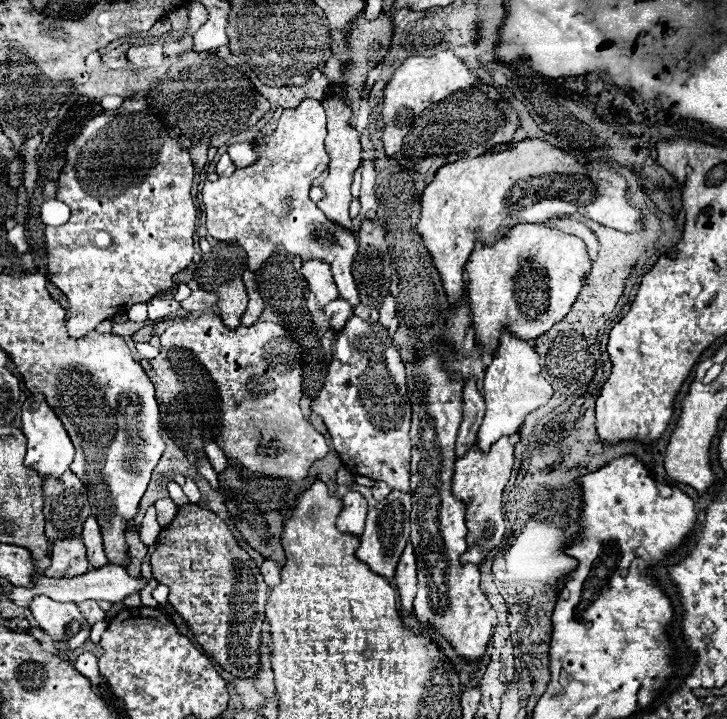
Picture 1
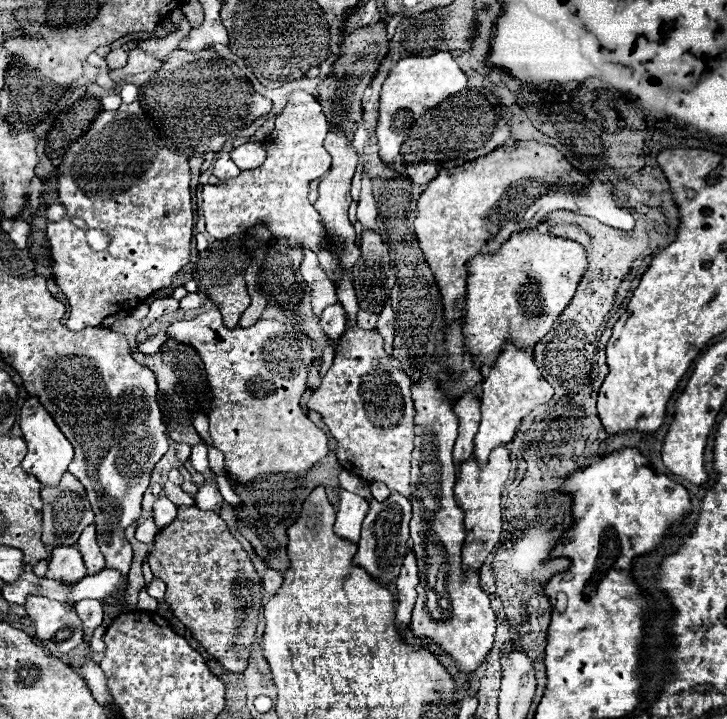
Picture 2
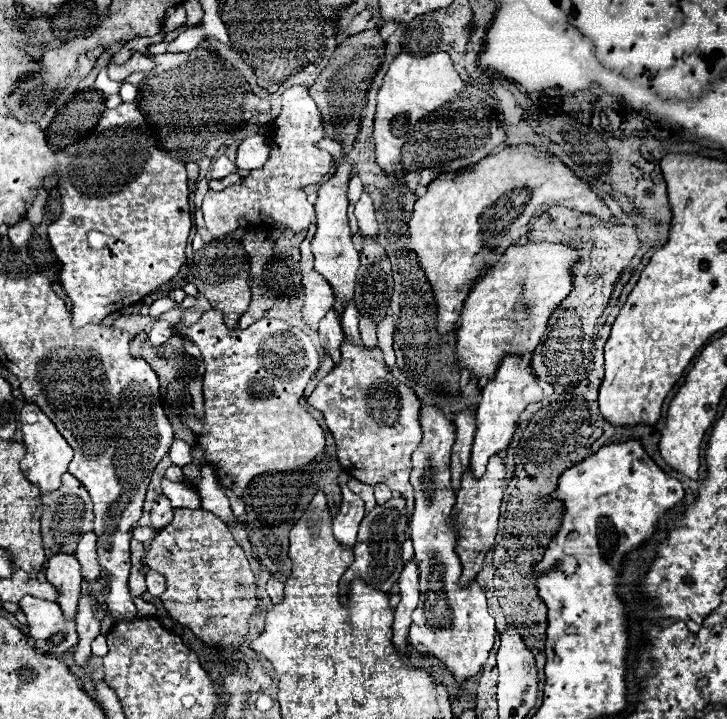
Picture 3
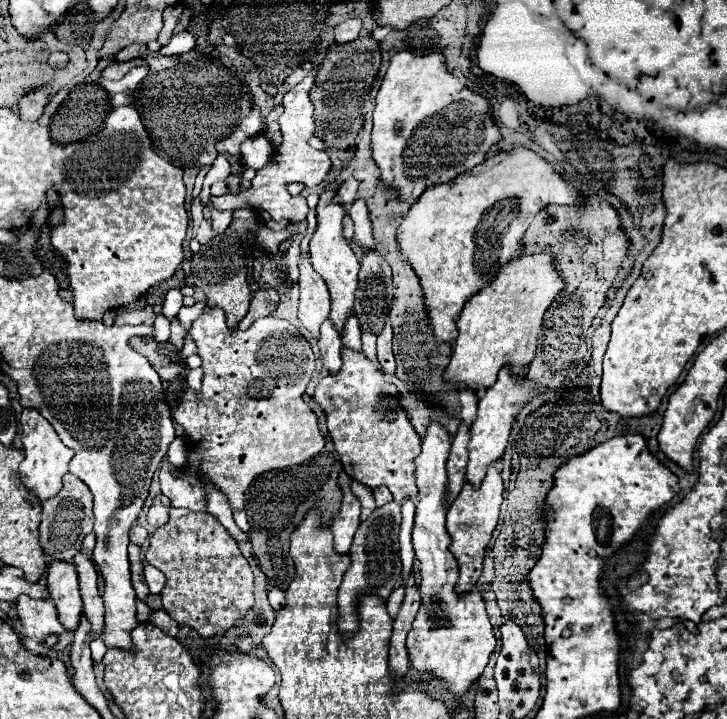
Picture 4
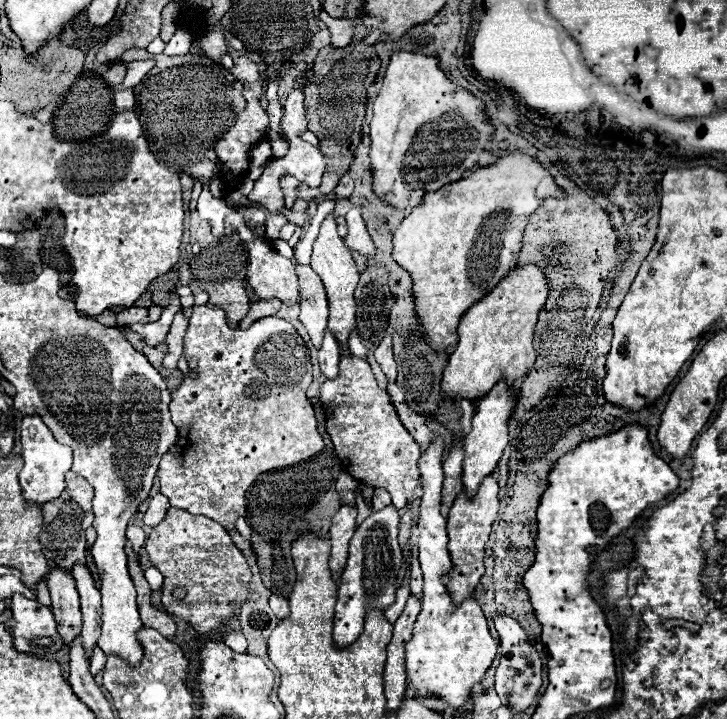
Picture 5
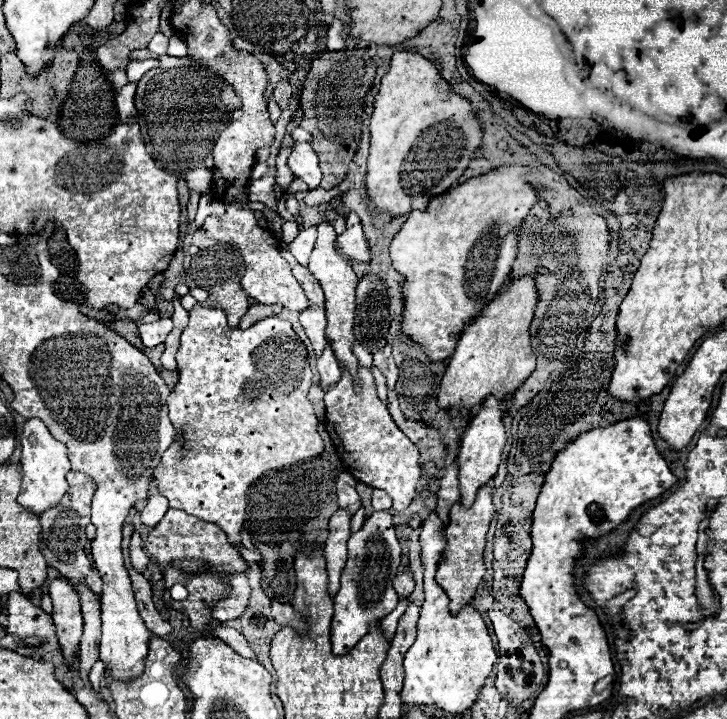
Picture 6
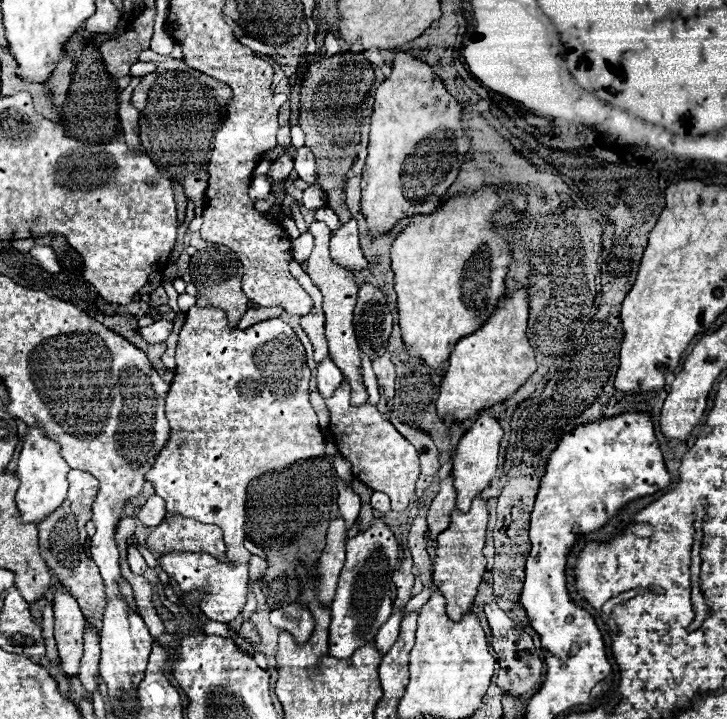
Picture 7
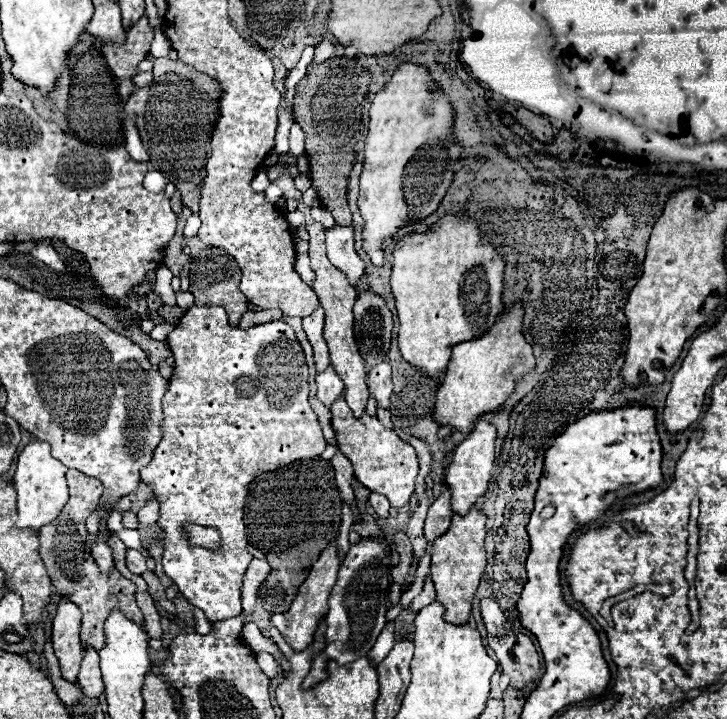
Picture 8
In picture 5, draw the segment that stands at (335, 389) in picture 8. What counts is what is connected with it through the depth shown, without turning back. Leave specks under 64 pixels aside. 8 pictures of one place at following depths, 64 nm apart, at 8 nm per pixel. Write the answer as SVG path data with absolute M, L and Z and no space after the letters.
M326 330L326 332L324 332L322 348L318 350L318 364L320 364L322 376L324 376L326 380L332 380L332 376L338 376L338 362L340 362L338 342L336 342L336 338Z

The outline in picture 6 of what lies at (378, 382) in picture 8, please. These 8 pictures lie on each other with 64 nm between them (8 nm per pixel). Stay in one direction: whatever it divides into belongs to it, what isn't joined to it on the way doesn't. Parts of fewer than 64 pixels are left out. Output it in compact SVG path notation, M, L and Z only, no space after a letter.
M386 346L384 350L374 354L374 366L386 376L386 386L388 386L388 390L392 390L396 384L396 378L398 378L398 368L390 354L390 346Z

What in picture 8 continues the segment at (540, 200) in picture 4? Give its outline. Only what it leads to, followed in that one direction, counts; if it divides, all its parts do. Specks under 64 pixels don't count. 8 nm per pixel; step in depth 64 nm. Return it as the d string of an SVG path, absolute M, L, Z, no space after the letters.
M444 216L426 234L412 234L400 240L392 252L390 286L400 320L398 344L402 358L412 366L422 368L430 378L438 380L450 362L452 346L476 340L484 336L484 330L490 330L496 324L502 312L502 274L502 256L492 246L482 246L478 224L466 222L462 216Z

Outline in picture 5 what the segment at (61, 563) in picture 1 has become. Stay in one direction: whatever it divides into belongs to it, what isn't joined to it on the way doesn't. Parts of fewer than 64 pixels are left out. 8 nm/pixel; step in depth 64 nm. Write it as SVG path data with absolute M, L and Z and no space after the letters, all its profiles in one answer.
M54 568L48 576L48 590L52 596L52 612L54 612L58 632L64 644L72 646L74 638L80 634L82 628L80 600L78 600L72 574L64 572L62 568Z

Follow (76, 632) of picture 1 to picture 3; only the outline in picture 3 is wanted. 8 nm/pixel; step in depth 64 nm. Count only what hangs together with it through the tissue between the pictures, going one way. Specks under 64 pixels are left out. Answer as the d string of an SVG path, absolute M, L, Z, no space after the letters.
M24 596L18 604L26 616L28 638L34 648L42 652L66 652L76 644L76 624L64 620L56 602Z

